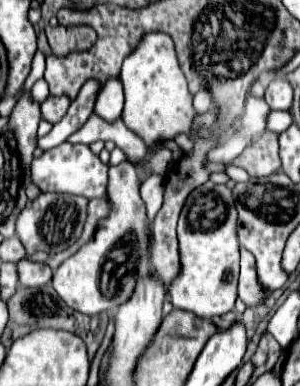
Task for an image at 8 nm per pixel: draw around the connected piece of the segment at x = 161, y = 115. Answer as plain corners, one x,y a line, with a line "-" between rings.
150,32
142,38
138,48
124,60
120,80
124,84
126,108
122,110
124,124
134,130
148,148
158,146
162,140
174,140
178,134
192,136
194,140
210,134
212,128
194,128
194,118
198,112
192,106
192,94
188,92
186,78
176,60
174,42
162,32

